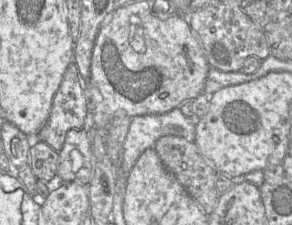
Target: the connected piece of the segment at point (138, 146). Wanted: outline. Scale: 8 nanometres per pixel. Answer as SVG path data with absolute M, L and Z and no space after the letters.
M179 108L164 114L149 114L131 118L123 143L122 170L129 174L142 153L154 148L156 141L166 135L195 141L196 124L202 117L186 117Z

